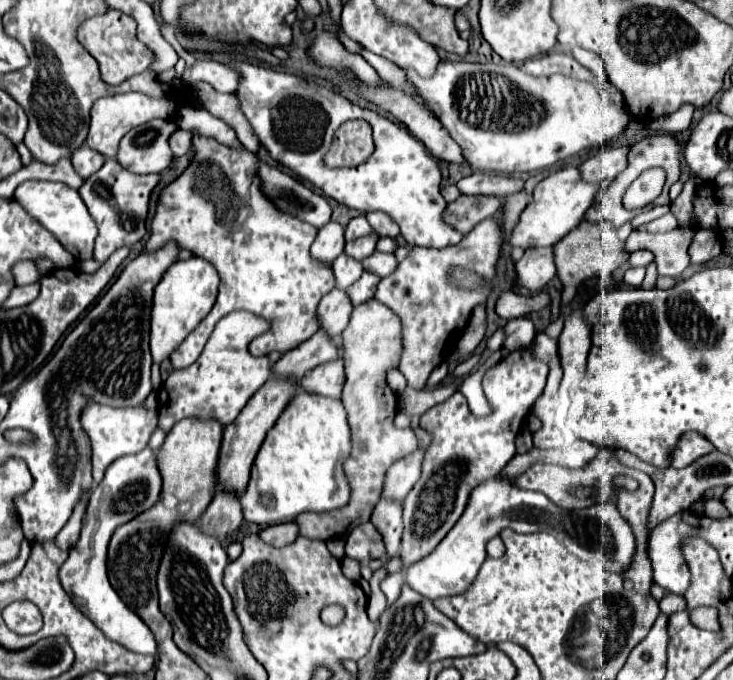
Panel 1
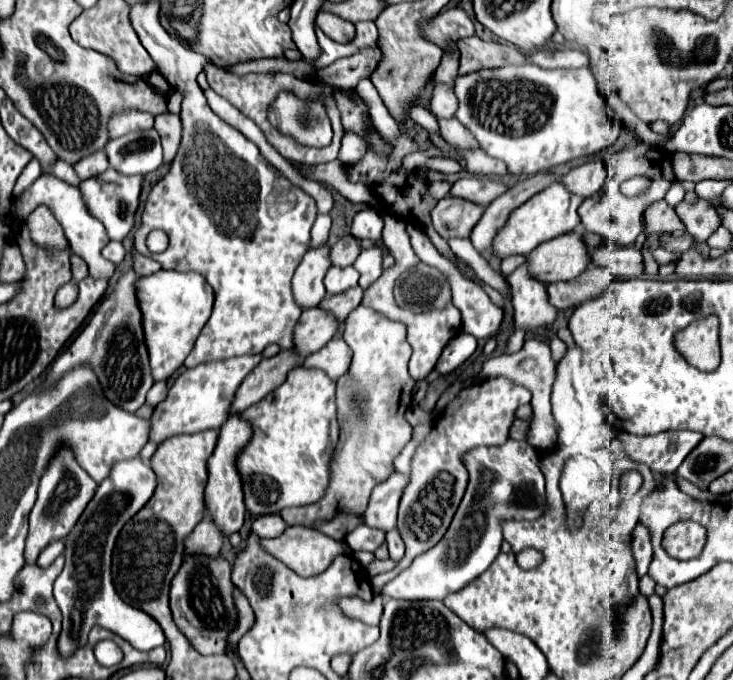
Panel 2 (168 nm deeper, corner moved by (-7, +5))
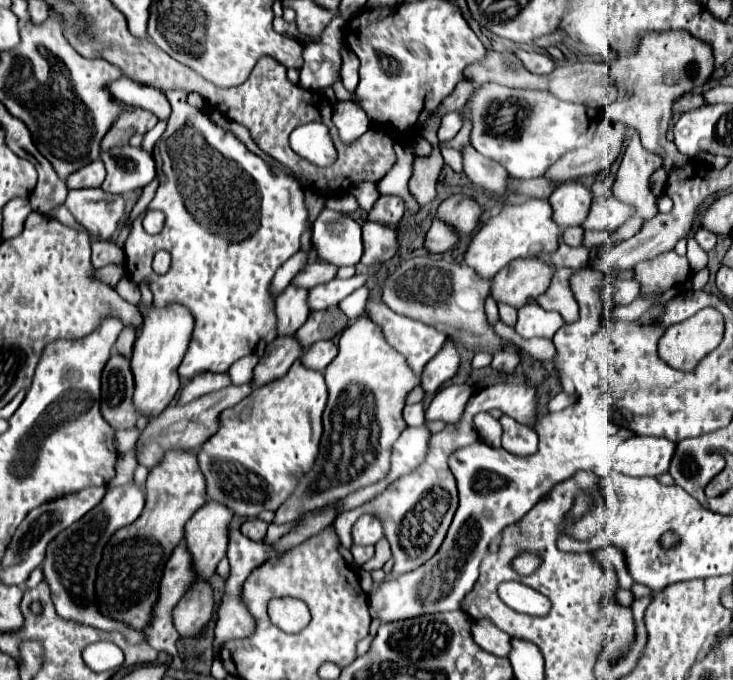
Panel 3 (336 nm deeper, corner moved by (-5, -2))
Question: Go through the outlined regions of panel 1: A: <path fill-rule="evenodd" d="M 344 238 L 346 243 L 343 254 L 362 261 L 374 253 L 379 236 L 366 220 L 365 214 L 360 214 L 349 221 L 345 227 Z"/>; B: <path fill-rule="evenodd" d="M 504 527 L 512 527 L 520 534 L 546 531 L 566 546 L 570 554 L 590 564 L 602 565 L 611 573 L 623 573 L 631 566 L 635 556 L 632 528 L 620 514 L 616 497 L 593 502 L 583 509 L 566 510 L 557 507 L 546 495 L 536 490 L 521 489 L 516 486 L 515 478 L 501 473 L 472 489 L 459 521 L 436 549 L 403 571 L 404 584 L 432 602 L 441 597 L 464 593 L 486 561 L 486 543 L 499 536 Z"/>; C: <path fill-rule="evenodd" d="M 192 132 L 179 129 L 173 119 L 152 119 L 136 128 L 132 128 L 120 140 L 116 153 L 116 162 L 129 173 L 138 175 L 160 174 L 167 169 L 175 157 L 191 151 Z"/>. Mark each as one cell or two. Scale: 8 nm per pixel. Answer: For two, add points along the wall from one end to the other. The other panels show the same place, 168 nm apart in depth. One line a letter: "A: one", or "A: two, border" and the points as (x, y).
A: two, border (373, 232), (359, 237), (346, 242)
B: one
C: two, border (178, 128), (168, 138), (168, 146), (173, 157)

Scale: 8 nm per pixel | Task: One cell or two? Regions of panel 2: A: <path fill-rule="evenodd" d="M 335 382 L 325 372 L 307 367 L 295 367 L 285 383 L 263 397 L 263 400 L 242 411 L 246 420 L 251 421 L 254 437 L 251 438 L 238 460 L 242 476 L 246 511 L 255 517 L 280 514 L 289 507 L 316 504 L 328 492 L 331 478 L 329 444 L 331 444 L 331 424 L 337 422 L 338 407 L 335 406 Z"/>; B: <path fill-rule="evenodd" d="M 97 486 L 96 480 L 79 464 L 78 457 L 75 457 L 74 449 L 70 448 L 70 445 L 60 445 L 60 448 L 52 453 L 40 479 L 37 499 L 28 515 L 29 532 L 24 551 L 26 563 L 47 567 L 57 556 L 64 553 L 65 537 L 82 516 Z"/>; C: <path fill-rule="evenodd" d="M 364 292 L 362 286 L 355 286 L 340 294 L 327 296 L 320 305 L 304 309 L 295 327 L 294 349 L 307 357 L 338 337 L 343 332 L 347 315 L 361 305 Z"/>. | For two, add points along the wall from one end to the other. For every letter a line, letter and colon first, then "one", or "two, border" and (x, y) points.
A: one
B: two, border (64, 539), (59, 538), (51, 541), (38, 554), (36, 562)
C: two, border (320, 305), (328, 308), (343, 321)

